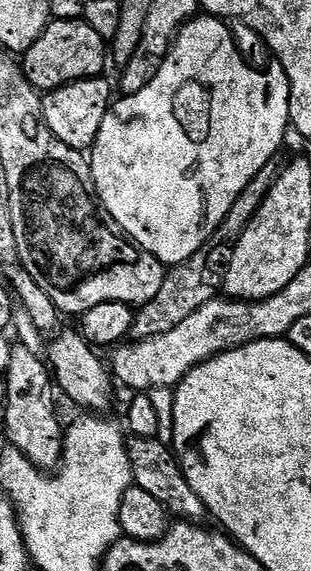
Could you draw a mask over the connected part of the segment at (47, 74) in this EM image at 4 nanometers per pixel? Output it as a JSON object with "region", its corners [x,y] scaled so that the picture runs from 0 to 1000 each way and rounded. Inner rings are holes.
{"region":[[[260,33],[244,37],[164,35],[148,53],[103,75],[103,82],[68,102],[71,123],[84,128],[90,145],[125,159],[158,159],[206,152],[235,142],[267,142],[286,135],[331,133],[347,114],[347,74],[283,40]]]}

